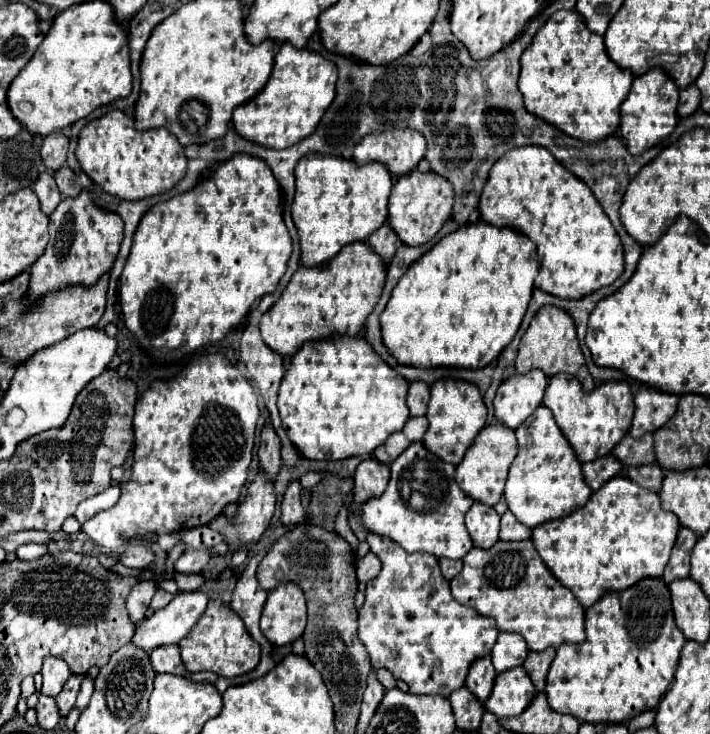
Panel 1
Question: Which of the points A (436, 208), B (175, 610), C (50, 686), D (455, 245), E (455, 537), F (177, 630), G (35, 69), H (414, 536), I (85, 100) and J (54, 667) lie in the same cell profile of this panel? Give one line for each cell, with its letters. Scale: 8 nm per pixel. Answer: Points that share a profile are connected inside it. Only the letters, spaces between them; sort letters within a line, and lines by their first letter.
A
B F
C J
D
E H
G I

